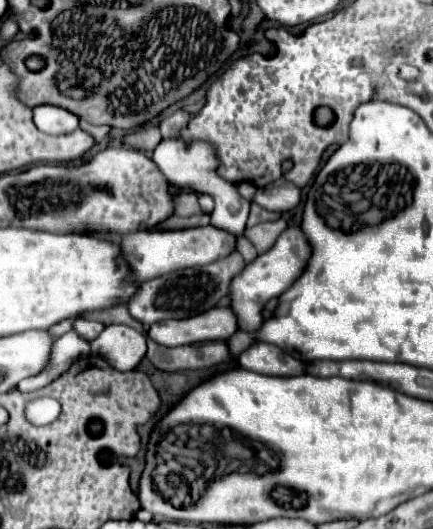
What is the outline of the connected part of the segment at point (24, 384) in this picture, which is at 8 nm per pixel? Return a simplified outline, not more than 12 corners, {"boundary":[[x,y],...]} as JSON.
{"boundary":[[68,331],[52,343],[48,365],[22,379],[24,393],[52,383],[90,353],[88,341]]}

